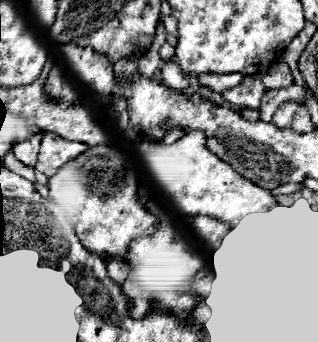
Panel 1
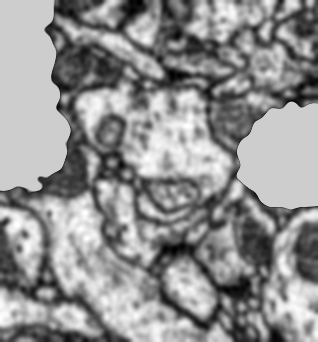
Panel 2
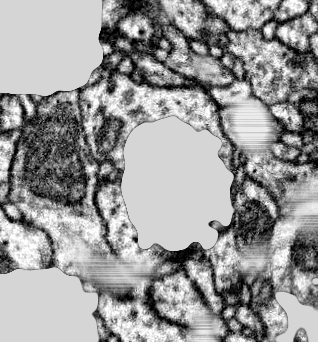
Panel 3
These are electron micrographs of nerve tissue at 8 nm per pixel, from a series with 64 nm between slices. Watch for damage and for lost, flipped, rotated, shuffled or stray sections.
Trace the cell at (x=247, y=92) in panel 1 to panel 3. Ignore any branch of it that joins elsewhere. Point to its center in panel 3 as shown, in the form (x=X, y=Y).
(x=184, y=61)

